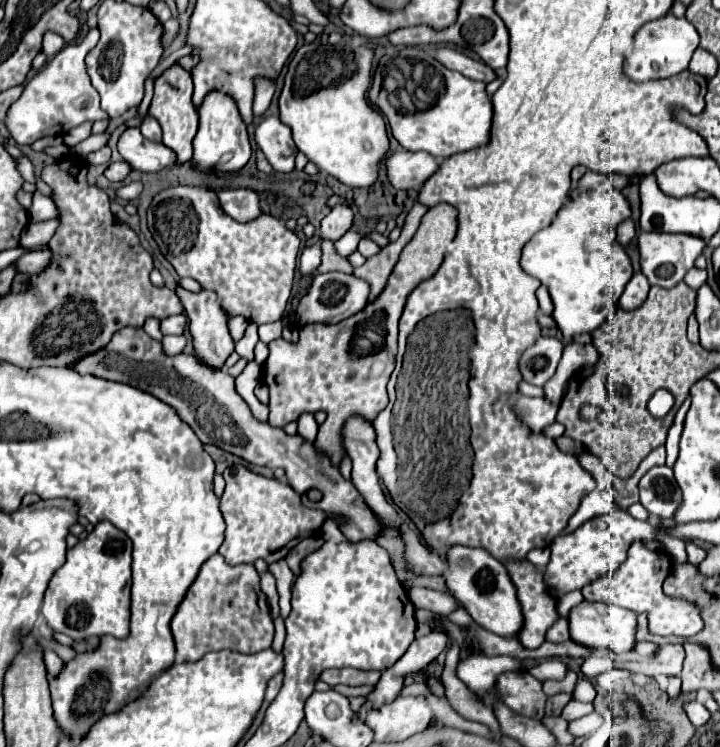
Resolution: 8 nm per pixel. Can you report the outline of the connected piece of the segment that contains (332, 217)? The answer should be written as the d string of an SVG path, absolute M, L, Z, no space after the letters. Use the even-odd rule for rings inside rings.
M334 206L332 212L322 220L318 238L336 242L350 230L350 226L352 226L352 210L348 206Z

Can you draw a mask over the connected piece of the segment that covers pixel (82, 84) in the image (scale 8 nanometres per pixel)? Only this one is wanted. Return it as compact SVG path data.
M94 28L86 34L78 44L66 44L50 62L38 70L22 90L22 96L8 108L6 112L6 128L18 146L30 146L34 140L50 136L50 134L66 134L66 130L86 122L86 120L102 120L108 118L100 110L100 98L94 86L90 84L90 76L86 74L84 58L90 48L96 46L100 38L100 30Z

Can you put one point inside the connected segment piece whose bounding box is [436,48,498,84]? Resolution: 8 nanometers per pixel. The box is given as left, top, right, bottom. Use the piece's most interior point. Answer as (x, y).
(452, 59)

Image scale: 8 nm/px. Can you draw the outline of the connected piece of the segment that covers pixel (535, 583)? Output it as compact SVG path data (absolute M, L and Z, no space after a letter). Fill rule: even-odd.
M518 560L518 562L504 562L512 584L516 586L516 594L522 606L522 616L524 616L524 626L522 630L516 634L516 640L524 646L524 648L538 648L544 642L544 634L546 630L558 620L558 612L556 612L556 600L548 594L546 584L542 580L542 572L540 568L536 568L532 562L528 560Z

